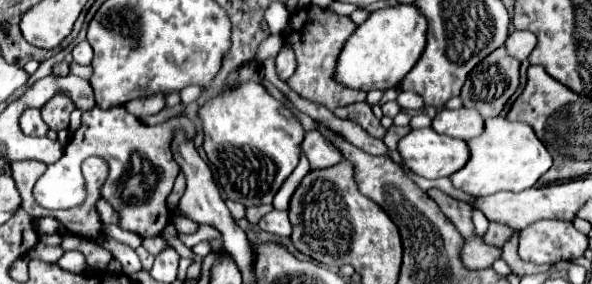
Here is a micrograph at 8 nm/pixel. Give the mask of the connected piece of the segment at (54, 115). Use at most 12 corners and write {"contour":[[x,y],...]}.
{"contour":[[56,93],[42,105],[42,119],[52,131],[68,129],[72,99]]}

